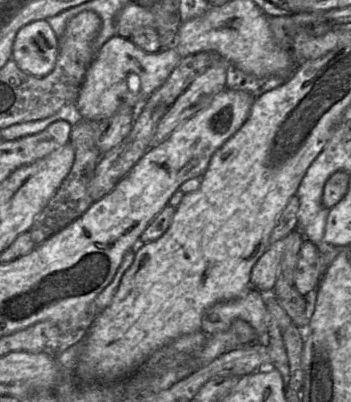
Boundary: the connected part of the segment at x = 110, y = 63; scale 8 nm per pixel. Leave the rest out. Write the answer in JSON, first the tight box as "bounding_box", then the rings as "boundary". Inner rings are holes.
{"bounding_box":[76,35,181,122],"boundary":[[[114,35],[99,48],[87,69],[76,100],[79,113],[94,122],[113,116],[124,105],[137,108],[138,113],[141,105],[163,85],[181,59],[174,46],[148,53],[129,38]]]}

